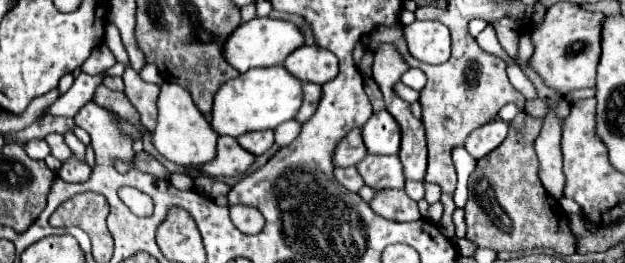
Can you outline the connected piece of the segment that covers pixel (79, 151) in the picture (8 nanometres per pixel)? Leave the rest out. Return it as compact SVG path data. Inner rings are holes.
M64 134L64 138L66 138L66 144L70 146L70 150L72 150L72 154L80 160L80 162L84 162L84 156L86 156L86 146L74 136L74 134Z

